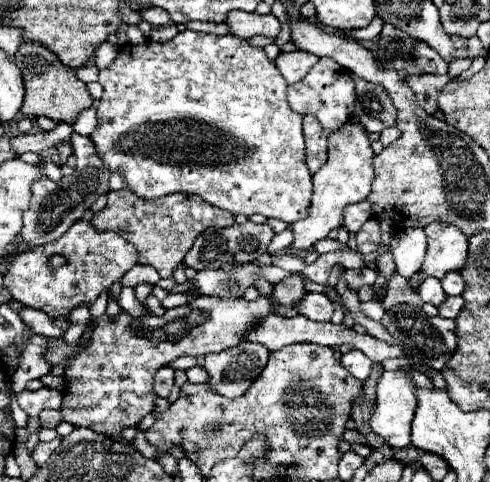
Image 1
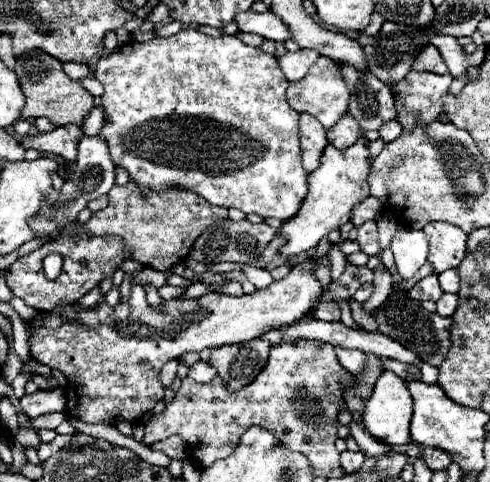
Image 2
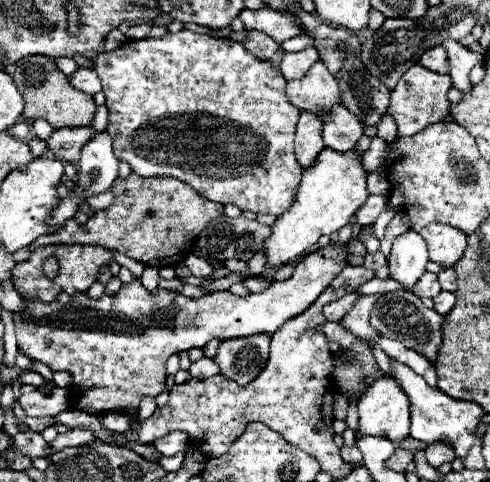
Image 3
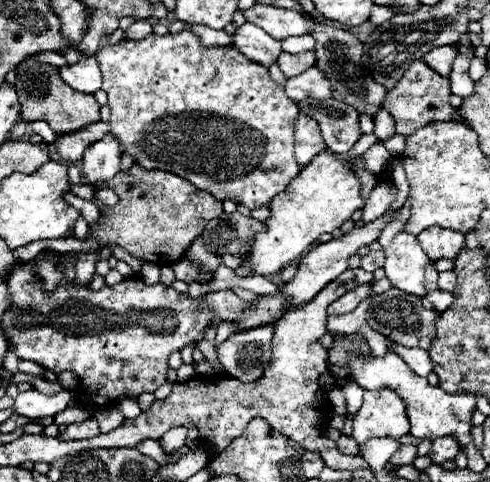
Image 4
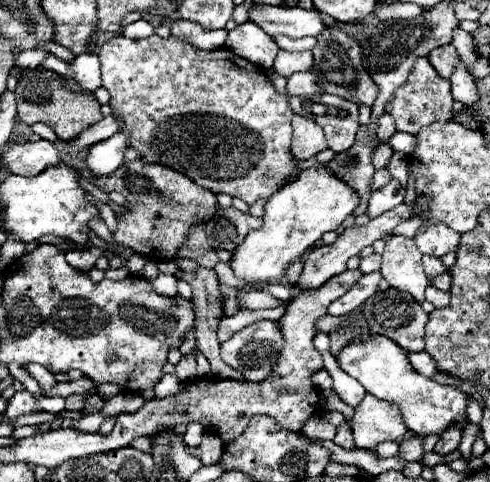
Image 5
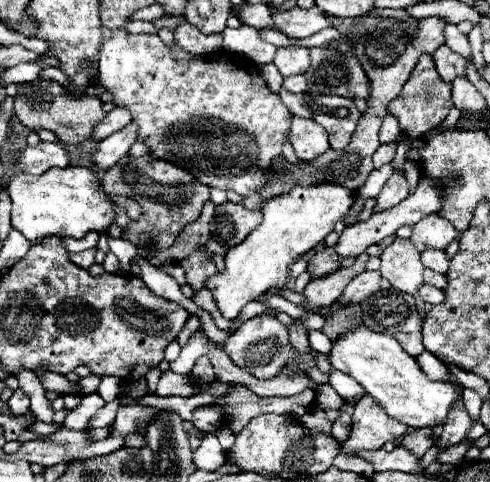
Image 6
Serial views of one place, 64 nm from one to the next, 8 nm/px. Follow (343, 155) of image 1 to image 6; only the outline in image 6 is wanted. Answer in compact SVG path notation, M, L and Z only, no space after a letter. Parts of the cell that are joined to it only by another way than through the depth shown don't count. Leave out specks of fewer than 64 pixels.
M330 184L310 188L296 186L288 194L264 202L262 224L256 226L240 244L228 248L224 256L226 268L206 280L206 288L214 294L220 314L226 320L232 320L246 306L246 302L282 288L288 280L288 266L306 252L314 250L332 232L334 222L340 220L352 204L354 192Z

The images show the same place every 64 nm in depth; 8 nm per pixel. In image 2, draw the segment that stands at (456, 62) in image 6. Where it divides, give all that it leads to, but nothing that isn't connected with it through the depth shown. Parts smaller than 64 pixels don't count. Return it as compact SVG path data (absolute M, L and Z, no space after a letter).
M436 46L424 48L424 52L420 52L420 56L416 56L412 68L414 70L434 72L434 74L448 74L448 68L444 64L444 58L442 58L442 54L440 54L440 50Z

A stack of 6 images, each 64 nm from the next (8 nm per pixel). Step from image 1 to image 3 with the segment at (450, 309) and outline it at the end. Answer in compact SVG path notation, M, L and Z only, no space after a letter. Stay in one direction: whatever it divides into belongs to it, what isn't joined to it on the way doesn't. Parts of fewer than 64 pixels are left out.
M440 292L440 294L434 296L432 300L434 300L434 310L436 310L438 314L442 314L442 316L444 316L448 310L452 310L452 306L454 306L454 302L456 302L456 298L454 298L452 292Z

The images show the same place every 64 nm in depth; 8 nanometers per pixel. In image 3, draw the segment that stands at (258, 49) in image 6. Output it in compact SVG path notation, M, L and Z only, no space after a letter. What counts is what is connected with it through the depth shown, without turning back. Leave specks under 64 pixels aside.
M246 30L246 32L248 32L248 36L242 40L244 48L260 60L272 60L272 56L278 52L280 44L260 30Z

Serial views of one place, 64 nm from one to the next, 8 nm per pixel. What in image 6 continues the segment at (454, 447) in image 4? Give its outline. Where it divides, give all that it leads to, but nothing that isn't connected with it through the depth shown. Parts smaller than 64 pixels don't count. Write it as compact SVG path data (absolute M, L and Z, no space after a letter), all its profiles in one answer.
M456 400L456 404L452 404L452 408L448 410L446 424L444 424L442 436L438 440L438 446L448 448L448 446L454 446L454 444L462 442L472 426L474 426L474 420L470 418L464 402Z

